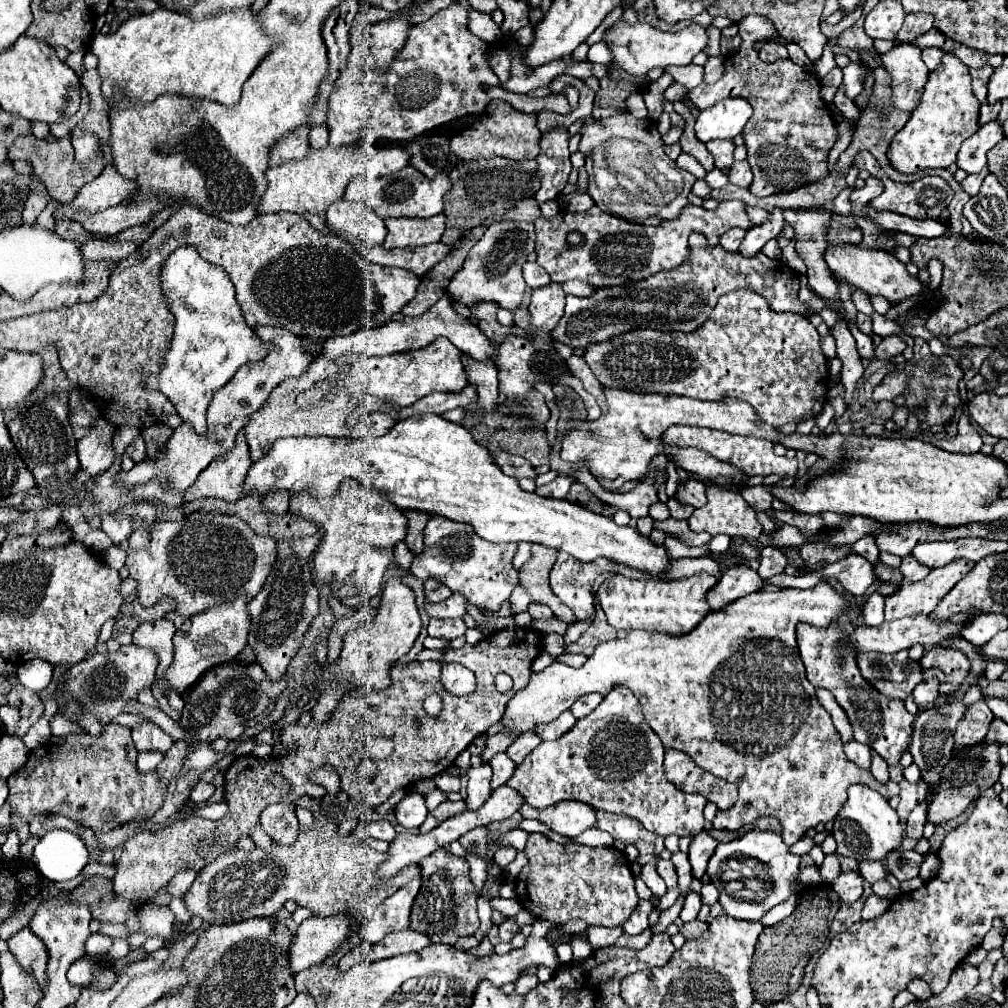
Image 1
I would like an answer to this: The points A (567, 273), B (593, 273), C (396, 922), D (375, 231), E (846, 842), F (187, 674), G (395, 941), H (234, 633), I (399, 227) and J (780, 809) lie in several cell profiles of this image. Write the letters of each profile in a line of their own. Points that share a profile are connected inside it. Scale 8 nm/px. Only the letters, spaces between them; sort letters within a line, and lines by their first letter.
A B
C
D
E
F H
G
I
J

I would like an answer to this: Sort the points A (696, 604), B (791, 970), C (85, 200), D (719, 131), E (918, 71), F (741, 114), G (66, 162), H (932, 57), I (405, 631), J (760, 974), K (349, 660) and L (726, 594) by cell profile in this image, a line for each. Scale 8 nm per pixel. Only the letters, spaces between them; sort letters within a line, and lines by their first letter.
A
B J
C
D F
E
G
H
I K
L

